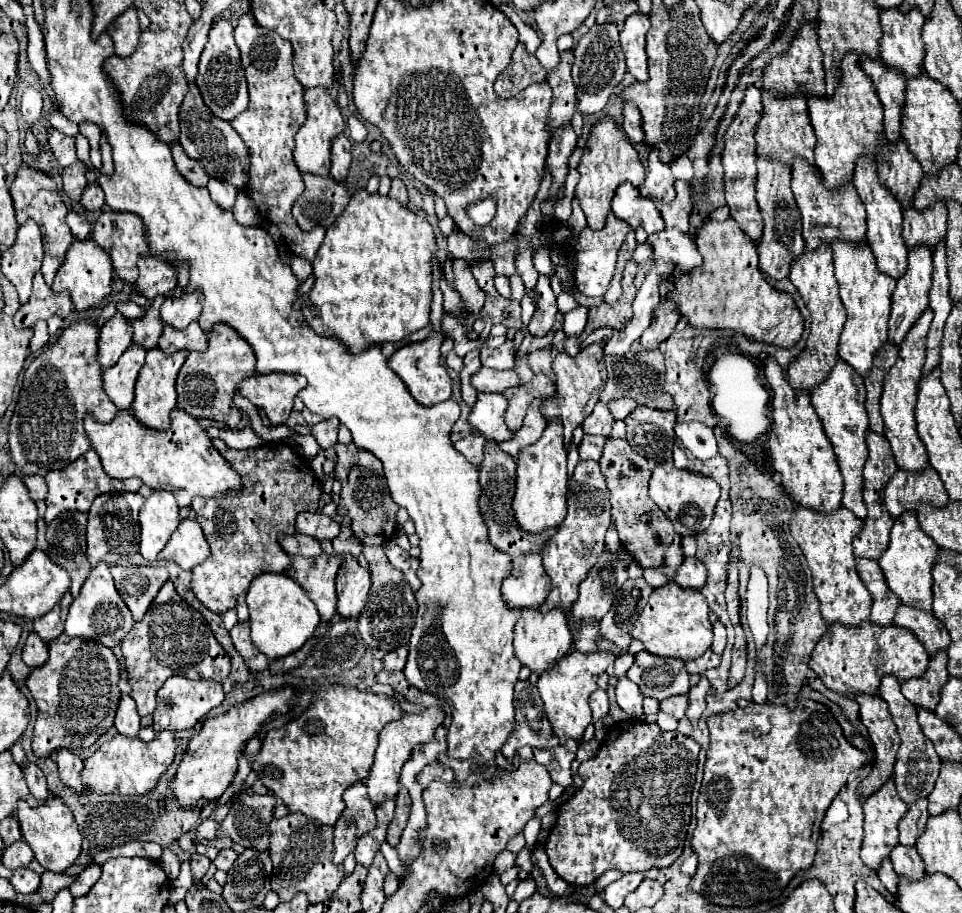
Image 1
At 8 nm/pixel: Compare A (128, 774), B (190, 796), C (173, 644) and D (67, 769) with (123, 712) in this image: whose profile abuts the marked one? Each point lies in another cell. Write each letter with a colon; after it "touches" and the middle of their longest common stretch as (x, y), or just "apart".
A: touches (127, 736)
B: apart
C: touches (135, 704)
D: apart

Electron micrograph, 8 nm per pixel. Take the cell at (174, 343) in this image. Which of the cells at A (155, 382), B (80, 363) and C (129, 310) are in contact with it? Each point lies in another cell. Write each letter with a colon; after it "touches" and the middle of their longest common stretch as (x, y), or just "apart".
A: touches (172, 352)
B: apart
C: apart

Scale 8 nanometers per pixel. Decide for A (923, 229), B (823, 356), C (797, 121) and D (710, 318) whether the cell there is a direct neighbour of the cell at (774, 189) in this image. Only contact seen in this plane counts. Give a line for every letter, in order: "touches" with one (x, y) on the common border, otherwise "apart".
A: apart
B: touches (792, 262)
C: touches (776, 159)
D: touches (758, 261)

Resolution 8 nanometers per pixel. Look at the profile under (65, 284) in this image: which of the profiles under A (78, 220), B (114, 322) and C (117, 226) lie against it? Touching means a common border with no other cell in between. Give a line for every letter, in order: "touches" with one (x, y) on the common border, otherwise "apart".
A: touches (81, 238)
B: apart
C: touches (104, 251)

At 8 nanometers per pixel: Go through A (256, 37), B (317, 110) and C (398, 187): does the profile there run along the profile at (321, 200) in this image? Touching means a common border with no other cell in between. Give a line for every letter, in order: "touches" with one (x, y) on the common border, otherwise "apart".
A: touches (293, 215)
B: touches (315, 174)
C: apart

